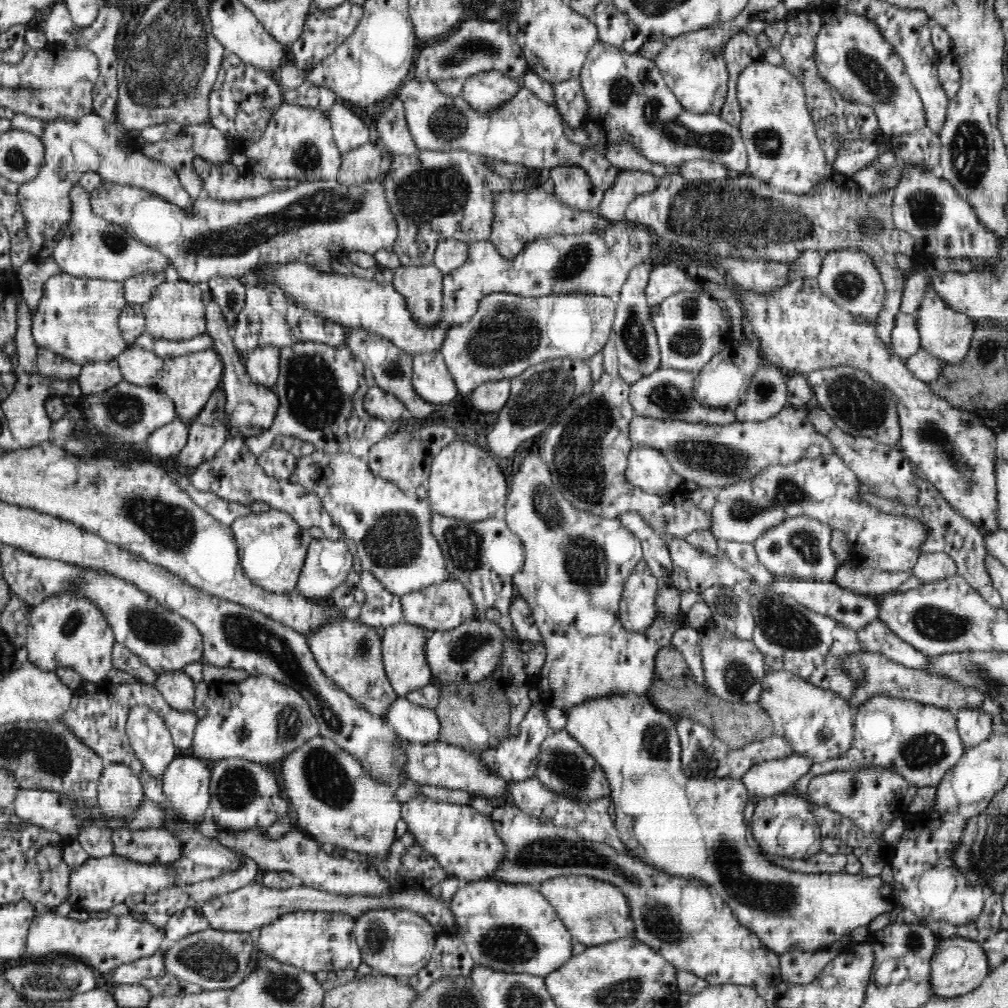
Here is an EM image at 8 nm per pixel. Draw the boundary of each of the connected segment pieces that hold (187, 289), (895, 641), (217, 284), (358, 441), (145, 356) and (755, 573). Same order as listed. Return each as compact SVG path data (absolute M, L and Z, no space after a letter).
M164 281L156 287L148 302L142 304L145 316L145 331L154 338L183 341L207 333L207 303L204 302L202 285L186 281Z
M880 620L858 630L857 636L864 650L882 653L888 660L908 668L923 671L928 668L928 657L899 638L886 623Z
M214 277L208 281L213 301L220 307L226 324L230 330L236 324L240 310L246 304L246 286L238 277Z
M300 340L279 348L280 374L277 384L273 387L279 397L280 407L274 425L267 433L259 437L249 437L244 443L250 451L258 456L263 453L280 435L306 440L314 445L316 451L326 454L351 454L353 457L367 460L371 448L387 437L390 432L389 423L374 419L363 406L364 396L376 385L370 370L352 354L348 345L330 346L327 343Z
M139 346L126 347L117 357L123 381L137 386L157 386L161 380L163 360Z
M717 541L718 552L728 555L730 561L750 573L760 586L772 584L771 572L759 561L753 543Z

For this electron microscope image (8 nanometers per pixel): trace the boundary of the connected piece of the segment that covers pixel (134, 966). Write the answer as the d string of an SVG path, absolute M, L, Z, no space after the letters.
M167 943L148 958L138 959L119 966L118 969L114 970L114 974L108 980L105 989L110 989L116 985L137 984L145 979L157 978L162 975L164 973L162 954L164 954L166 946Z

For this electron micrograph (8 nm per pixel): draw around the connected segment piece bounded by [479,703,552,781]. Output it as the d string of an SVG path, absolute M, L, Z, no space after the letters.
M538 703L532 705L530 710L524 714L523 721L520 722L520 732L518 736L508 736L506 740L500 742L496 748L486 748L479 757L483 759L488 767L495 770L496 774L503 776L507 780L528 780L535 777L536 766L538 766L538 758L540 758L540 746L546 740L546 736L551 734L552 729L548 725L548 717L544 711L545 704Z

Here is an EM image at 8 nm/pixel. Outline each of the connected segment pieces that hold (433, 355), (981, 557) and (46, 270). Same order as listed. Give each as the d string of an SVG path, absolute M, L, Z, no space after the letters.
M439 350L413 356L411 379L414 393L429 405L448 404L459 394Z
M918 474L916 475L916 483L920 487L920 493L918 505L914 509L902 505L898 499L886 500L875 498L865 489L858 492L858 498L862 498L862 501L868 503L870 507L875 504L878 511L885 512L886 514L895 514L896 516L909 516L921 522L923 528L927 530L927 537L920 545L920 552L946 552L954 560L958 575L967 580L968 584L974 590L977 590L986 602L991 603L995 607L1002 607L1003 600L1000 593L993 587L992 579L985 569L986 545L984 545L984 532L960 513L956 512L941 496L937 488L926 478Z
M53 255L46 262L30 259L21 267L13 267L13 271L17 276L18 292L26 300L31 314L40 302L44 283L50 276L62 273Z

